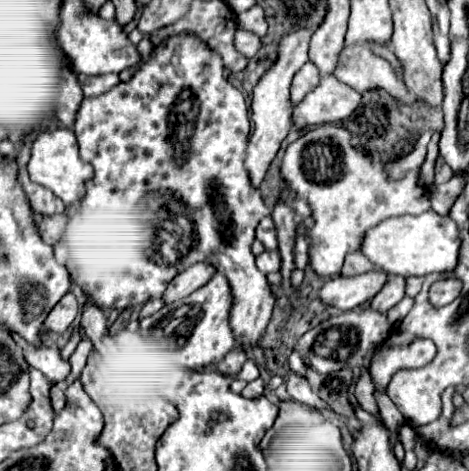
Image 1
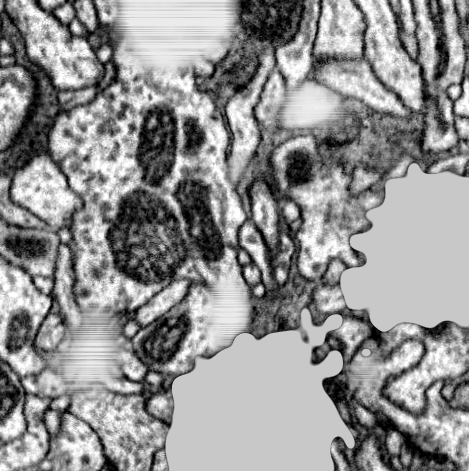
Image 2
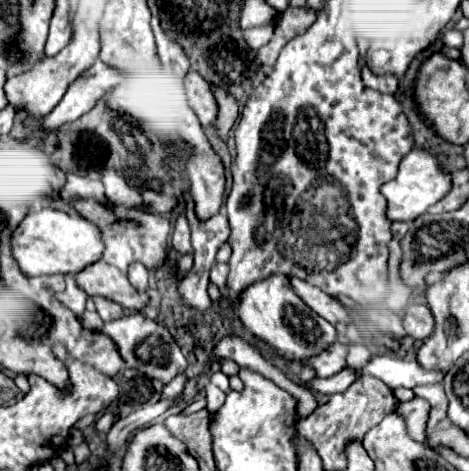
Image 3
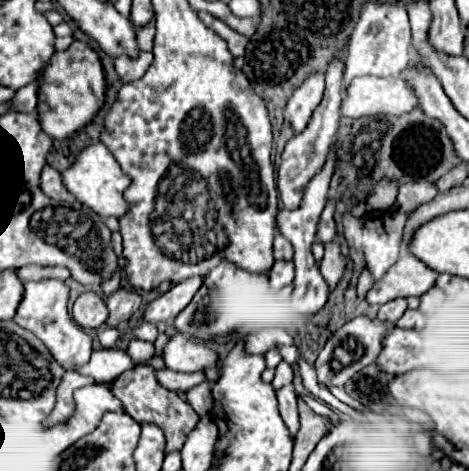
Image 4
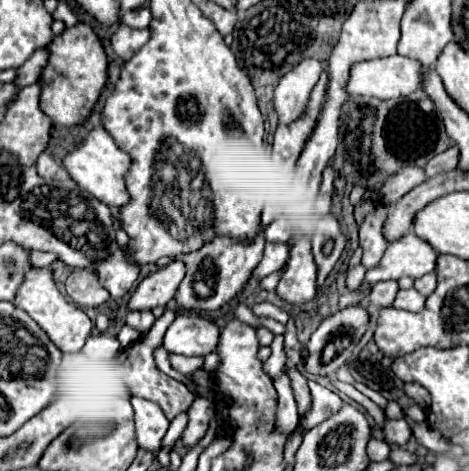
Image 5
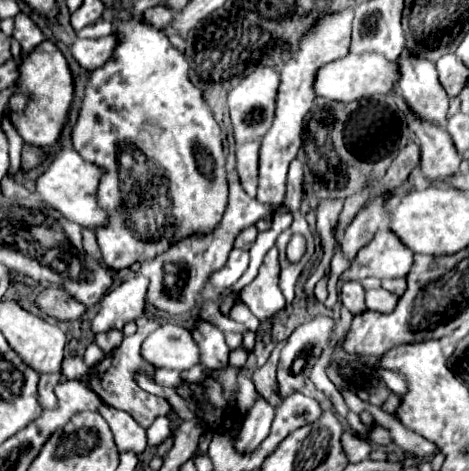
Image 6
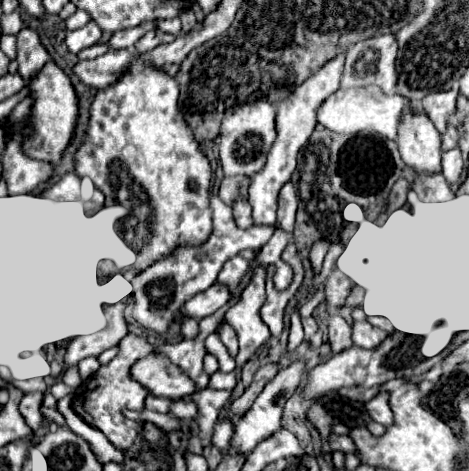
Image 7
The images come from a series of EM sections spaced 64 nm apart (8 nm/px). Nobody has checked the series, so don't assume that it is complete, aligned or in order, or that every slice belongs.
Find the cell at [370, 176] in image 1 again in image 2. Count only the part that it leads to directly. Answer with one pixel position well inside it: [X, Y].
[330, 215]

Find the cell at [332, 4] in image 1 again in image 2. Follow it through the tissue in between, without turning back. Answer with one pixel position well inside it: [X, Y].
[295, 58]

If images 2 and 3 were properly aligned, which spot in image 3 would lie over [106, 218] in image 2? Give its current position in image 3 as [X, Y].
[363, 209]

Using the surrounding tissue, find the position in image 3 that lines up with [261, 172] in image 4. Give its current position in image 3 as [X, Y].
[244, 178]

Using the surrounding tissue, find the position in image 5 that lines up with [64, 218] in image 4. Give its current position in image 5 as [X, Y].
[57, 199]

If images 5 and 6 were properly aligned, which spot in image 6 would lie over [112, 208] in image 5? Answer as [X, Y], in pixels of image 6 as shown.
[77, 223]

